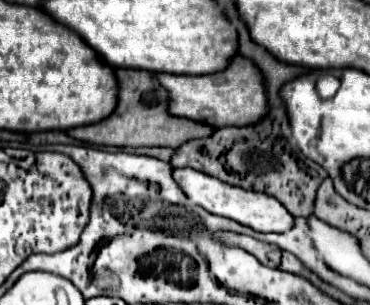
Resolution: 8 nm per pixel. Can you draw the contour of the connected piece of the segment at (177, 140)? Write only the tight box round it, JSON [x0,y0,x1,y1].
[66,69,216,149]

